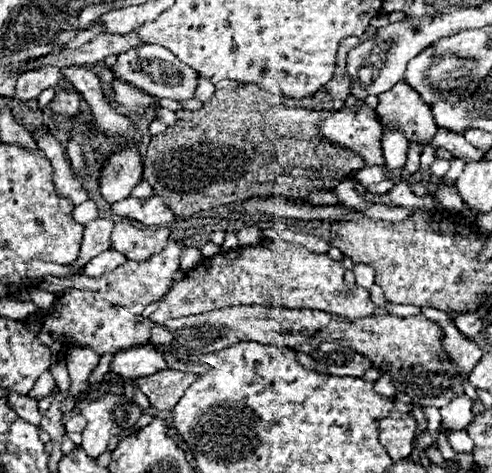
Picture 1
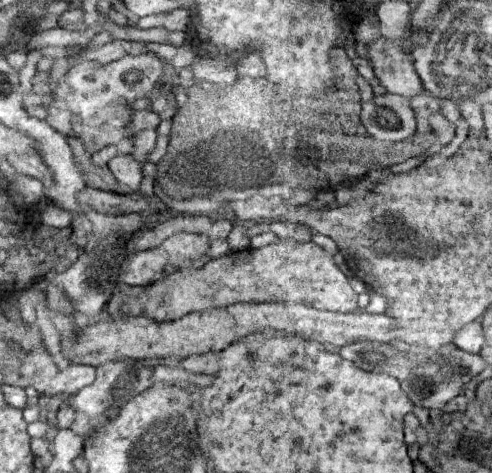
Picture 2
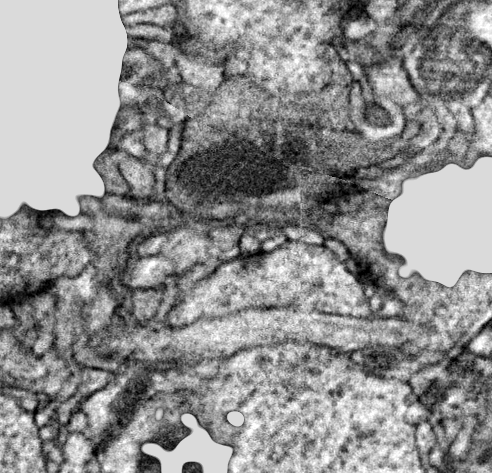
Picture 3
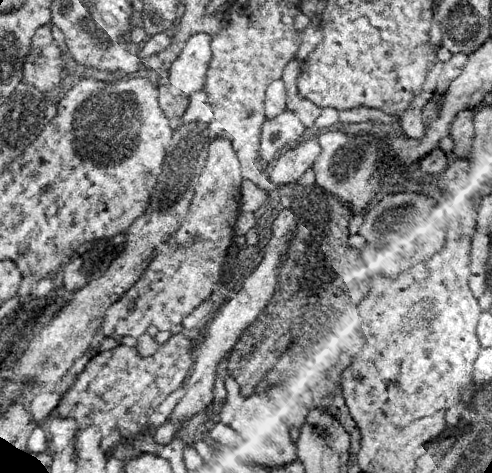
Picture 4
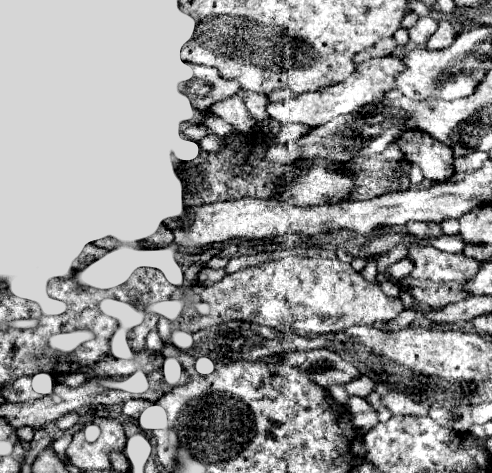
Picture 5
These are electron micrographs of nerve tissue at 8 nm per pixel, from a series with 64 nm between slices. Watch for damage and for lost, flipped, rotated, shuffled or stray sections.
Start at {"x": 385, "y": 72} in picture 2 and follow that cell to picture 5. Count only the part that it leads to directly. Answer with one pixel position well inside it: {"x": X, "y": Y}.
{"x": 436, "y": 160}

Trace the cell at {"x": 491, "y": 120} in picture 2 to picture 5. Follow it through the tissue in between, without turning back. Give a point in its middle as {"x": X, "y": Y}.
{"x": 484, "y": 225}

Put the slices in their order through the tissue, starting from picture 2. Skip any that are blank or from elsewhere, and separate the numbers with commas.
2, 3, 1, 4, 5

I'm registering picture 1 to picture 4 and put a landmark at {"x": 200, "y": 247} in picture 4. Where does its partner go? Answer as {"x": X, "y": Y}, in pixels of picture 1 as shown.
{"x": 255, "y": 277}

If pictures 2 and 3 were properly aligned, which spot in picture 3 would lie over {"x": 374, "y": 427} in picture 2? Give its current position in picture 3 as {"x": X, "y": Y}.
{"x": 386, "y": 431}

